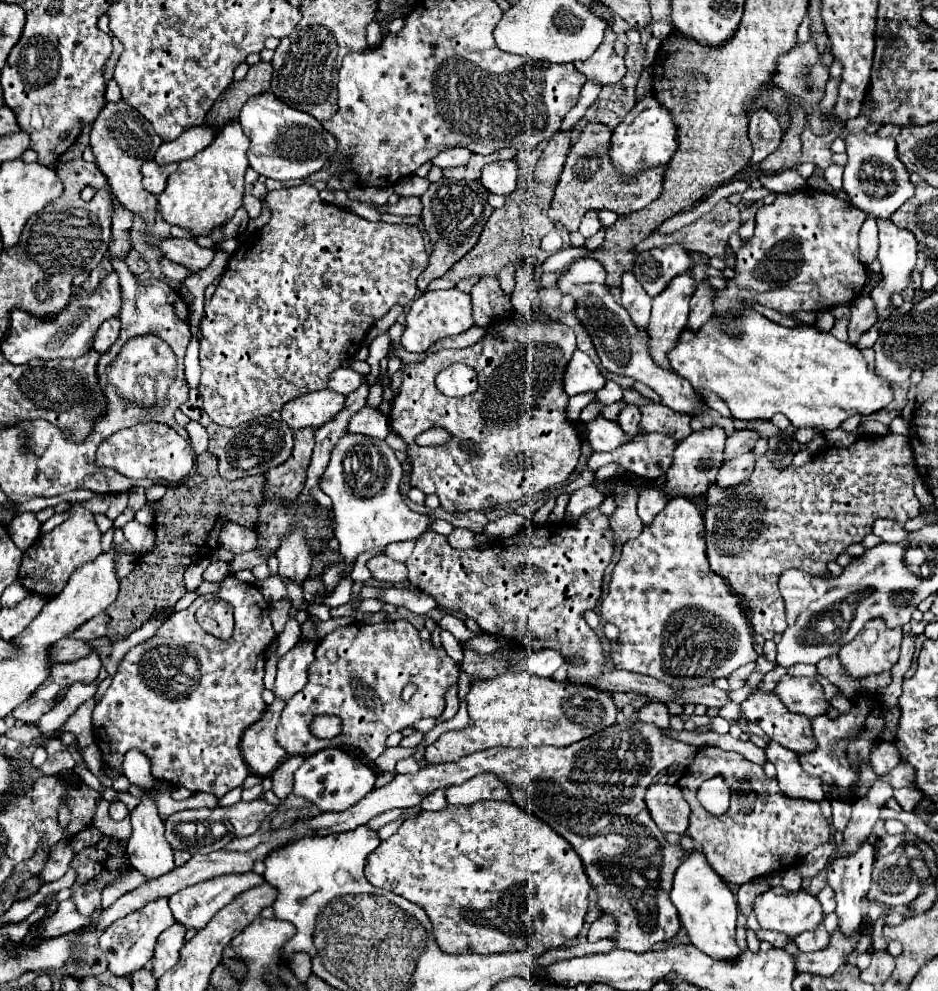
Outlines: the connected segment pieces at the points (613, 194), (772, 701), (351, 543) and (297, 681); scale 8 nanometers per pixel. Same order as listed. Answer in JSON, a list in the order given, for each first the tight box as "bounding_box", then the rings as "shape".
[{"bounding_box":[548,124,666,232],"shape":[[[588,124],[580,134],[578,142],[568,152],[560,182],[556,186],[556,196],[548,210],[548,218],[552,222],[562,222],[568,232],[576,232],[582,216],[590,210],[606,208],[622,216],[646,208],[650,202],[654,202],[660,196],[666,166],[650,168],[642,172],[642,176],[636,176],[630,182],[622,180],[618,174],[614,174],[614,166],[610,164],[610,156],[608,156],[610,136],[612,132],[602,128],[600,124]]]},{"bounding_box":[742,688,816,754],"shape":[[[756,688],[742,704],[742,716],[754,724],[758,724],[766,736],[778,744],[782,744],[784,748],[796,752],[796,754],[806,754],[806,752],[812,752],[816,750],[816,742],[814,742],[814,736],[812,736],[812,722],[808,716],[802,716],[802,714],[794,714],[794,712],[788,712],[788,708],[778,700],[778,696],[774,692],[766,692],[762,688]]]},{"bounding_box":[320,434,434,588],"shape":[[[348,434],[342,436],[332,448],[330,462],[320,476],[320,488],[332,498],[334,536],[340,542],[340,554],[344,556],[344,562],[324,570],[324,584],[328,588],[336,588],[340,584],[340,570],[352,566],[358,554],[372,548],[384,548],[392,542],[418,538],[428,530],[428,524],[434,518],[412,512],[408,508],[408,504],[400,498],[398,474],[402,474],[402,466],[394,450],[384,440],[364,434]]]},{"bounding_box":[274,620,318,700],"shape":[[[306,620],[302,624],[302,632],[306,634],[304,642],[296,644],[280,662],[276,670],[274,680],[274,696],[276,700],[290,700],[296,692],[300,692],[306,686],[306,668],[310,666],[310,660],[314,660],[314,646],[318,644],[314,636],[314,624]]]}]

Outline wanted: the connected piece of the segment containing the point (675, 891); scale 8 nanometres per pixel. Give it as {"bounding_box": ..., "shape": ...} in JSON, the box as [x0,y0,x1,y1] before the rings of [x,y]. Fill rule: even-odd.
{"bounding_box":[670,850,742,962],"shape":[[[698,850],[690,852],[688,858],[682,862],[682,866],[676,870],[670,898],[676,910],[680,912],[680,922],[686,928],[690,942],[700,952],[704,952],[712,960],[726,960],[726,962],[738,960],[742,950],[736,944],[736,914],[738,914],[736,898],[730,892],[730,888],[722,882],[722,878],[710,868],[702,852]]]}

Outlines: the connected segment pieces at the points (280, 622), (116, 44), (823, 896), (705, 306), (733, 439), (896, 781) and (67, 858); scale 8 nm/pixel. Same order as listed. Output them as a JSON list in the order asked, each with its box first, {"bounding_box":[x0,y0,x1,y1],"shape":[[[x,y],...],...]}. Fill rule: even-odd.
[{"bounding_box":[270,600,290,636],"shape":[[[280,600],[276,604],[270,606],[270,618],[272,618],[272,624],[274,624],[274,630],[276,630],[276,636],[280,636],[280,632],[284,630],[284,624],[288,620],[288,610],[290,610],[290,602],[288,600]]]},{"bounding_box":[104,36,123,85],"shape":[[[112,36],[111,38],[112,38],[113,50],[106,65],[104,66],[104,78],[106,85],[111,80],[114,66],[116,66],[116,62],[118,61],[120,54],[123,52],[123,46],[121,42],[115,36]]]},{"bounding_box":[818,886,834,914],"shape":[[[830,886],[822,888],[822,892],[818,894],[818,900],[820,900],[820,904],[822,904],[822,908],[824,908],[826,914],[834,912],[834,890]]]},{"bounding_box":[686,282,714,332],"shape":[[[700,282],[692,300],[690,300],[690,316],[686,330],[698,332],[712,316],[712,302],[714,302],[714,288],[710,288],[706,282]]]},{"bounding_box":[722,430,760,464],"shape":[[[736,430],[728,440],[726,440],[726,448],[724,448],[724,460],[722,464],[730,462],[732,458],[736,458],[738,454],[746,454],[754,448],[756,440],[760,436],[756,432],[750,432],[750,430]]]},{"bounding_box":[880,762,916,788],"shape":[[[900,762],[892,772],[880,776],[880,780],[888,780],[892,784],[892,788],[916,786],[916,772],[908,762]]]},{"bounding_box":[38,840,74,882],"shape":[[[62,840],[62,844],[58,844],[58,848],[54,848],[50,860],[40,870],[38,878],[42,882],[54,882],[54,880],[62,878],[66,874],[66,870],[70,868],[72,858],[74,858],[74,850],[70,850],[70,840]]]}]

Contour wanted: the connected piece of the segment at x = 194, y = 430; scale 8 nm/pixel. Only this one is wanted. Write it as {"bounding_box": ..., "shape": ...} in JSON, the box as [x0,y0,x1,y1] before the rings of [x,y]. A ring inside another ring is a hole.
{"bounding_box":[184,422,208,454],"shape":[[[188,422],[184,428],[186,428],[188,436],[190,436],[190,444],[192,444],[194,452],[196,452],[196,454],[202,454],[202,452],[208,448],[206,428],[204,428],[204,426],[194,426],[194,422]]]}

